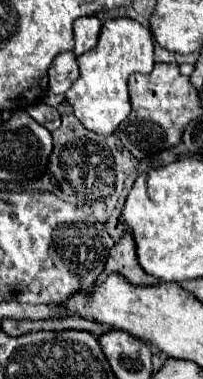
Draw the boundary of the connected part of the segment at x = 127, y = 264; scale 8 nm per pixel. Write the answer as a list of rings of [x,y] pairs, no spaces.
[[[125,230],[125,234],[119,238],[119,242],[111,248],[105,272],[99,276],[95,286],[99,286],[113,272],[123,276],[133,286],[155,286],[155,284],[161,284],[161,280],[155,280],[153,276],[147,276],[147,272],[143,272],[137,262],[139,260],[135,256],[135,240],[131,240],[131,232]]]

